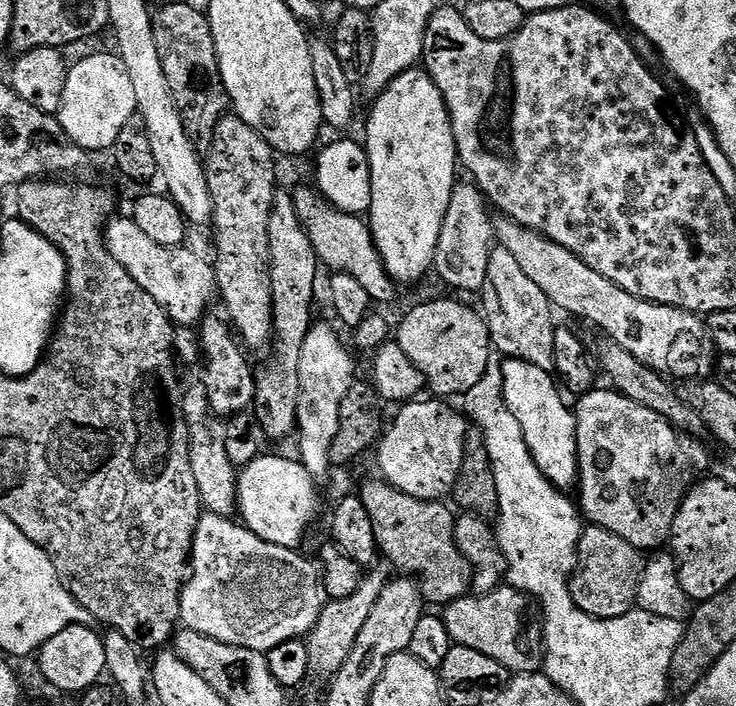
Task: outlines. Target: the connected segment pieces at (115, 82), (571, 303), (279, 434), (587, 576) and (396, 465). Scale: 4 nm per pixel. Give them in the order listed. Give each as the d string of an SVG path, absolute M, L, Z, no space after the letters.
M109 52L92 54L71 65L63 91L62 106L56 116L73 144L87 152L109 151L115 147L123 126L137 113L136 108L135 93L126 66L120 56Z
M500 218L495 221L494 240L499 247L510 250L526 278L536 283L538 290L542 290L559 311L561 308L580 320L589 320L594 327L601 328L599 331L603 335L614 338L618 346L630 350L638 362L676 382L703 381L713 375L714 345L706 335L705 321L697 313L626 294L626 290L614 286L610 278L602 278L598 270L590 270L590 266L566 250L566 246L558 246L513 220Z
M277 191L270 210L270 290L272 291L272 343L268 361L254 372L256 398L254 415L269 441L284 440L296 432L300 375L298 362L302 358L302 342L312 329L312 299L316 296L316 275L322 272L320 259L310 246L310 238L296 213L292 192Z
M588 526L581 531L576 547L576 562L572 570L570 594L586 614L599 620L625 616L637 607L636 595L646 565L641 549L630 546L626 538L618 538L605 528Z
M417 398L405 403L399 409L396 421L381 435L378 441L380 448L380 472L379 475L398 490L410 494L419 500L443 501L451 493L456 484L458 474L462 470L462 458L464 457L464 442L470 435L470 424L459 411L451 408L451 403L440 398L424 400Z

